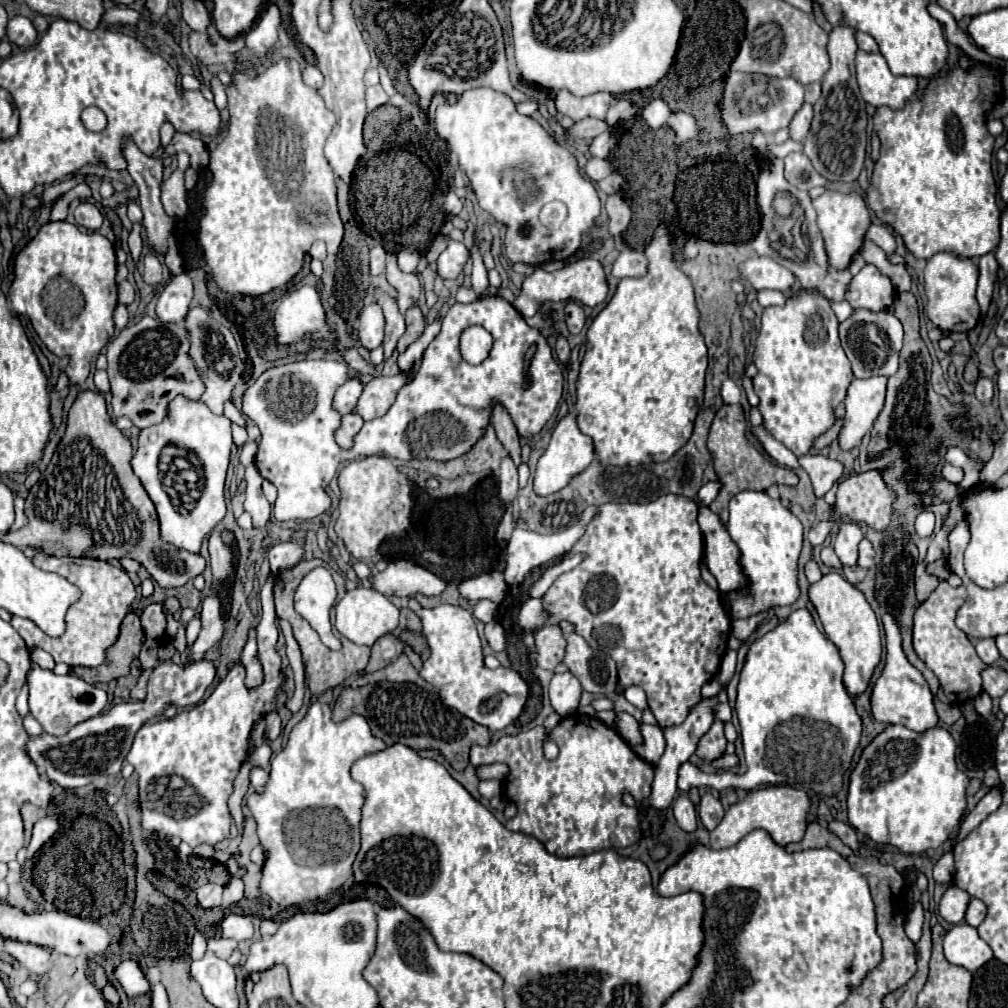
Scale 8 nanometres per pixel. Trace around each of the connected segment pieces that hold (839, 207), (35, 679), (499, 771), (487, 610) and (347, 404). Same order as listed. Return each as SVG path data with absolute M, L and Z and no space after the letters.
M826 190L812 204L816 210L816 224L818 224L820 234L824 238L824 248L826 248L830 266L834 266L836 270L848 268L852 258L860 252L862 242L864 242L864 234L870 226L870 210L868 210L864 198L858 192L842 194L836 190Z
M34 666L28 672L26 684L28 684L30 714L42 724L44 732L48 732L52 736L62 736L72 726L76 726L76 724L92 718L92 716L98 716L108 702L106 692L96 688L94 684L88 684L74 674L58 676L52 670L44 670L44 668L38 668L38 666Z
M490 764L490 766L480 766L478 768L478 776L484 778L498 778L504 780L508 774L508 766L506 764Z
M478 600L474 604L474 616L482 622L492 622L496 618L496 604L492 604L490 600Z
M348 378L348 382L336 390L336 396L334 396L334 404L332 406L342 416L344 414L350 414L356 408L356 402L360 398L360 392L362 392L362 382L358 378Z

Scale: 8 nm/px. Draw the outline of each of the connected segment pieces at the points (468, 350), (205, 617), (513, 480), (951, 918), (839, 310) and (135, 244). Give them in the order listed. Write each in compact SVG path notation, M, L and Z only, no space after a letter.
M470 326L460 337L460 352L468 364L480 364L488 358L492 348L492 336L482 326Z
M218 594L204 598L202 604L202 630L198 640L194 642L194 646L188 652L188 664L202 660L204 654L222 638L222 630L224 630L224 622L220 618L220 600Z
M506 456L500 464L500 476L498 476L498 488L500 488L500 498L504 502L510 502L516 498L518 492L518 472L516 464L512 462L510 456Z
M950 886L944 892L944 896L942 896L940 904L938 904L940 916L946 922L950 922L950 924L960 924L964 920L964 912L966 912L968 900L970 900L970 896L964 890L960 890L956 886Z
M832 302L832 310L836 312L836 316L838 316L840 322L844 322L854 312L854 308L848 302Z
M135 223L130 236L128 236L128 246L130 246L130 254L134 260L138 260L140 252L142 252L142 238L140 238L140 230L142 230L142 225Z

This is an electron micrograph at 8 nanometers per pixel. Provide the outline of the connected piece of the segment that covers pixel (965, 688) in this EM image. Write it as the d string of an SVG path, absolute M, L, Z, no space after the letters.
M940 582L940 586L930 594L926 602L922 602L914 614L914 650L918 658L936 674L940 680L940 688L952 704L960 704L972 700L982 690L980 672L986 664L978 658L974 646L968 636L954 624L956 612L966 600L966 588L952 588L948 582Z

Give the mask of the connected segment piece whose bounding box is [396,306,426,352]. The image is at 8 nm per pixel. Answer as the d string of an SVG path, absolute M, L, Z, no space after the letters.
M412 306L404 316L406 316L406 332L398 340L398 348L396 348L398 352L404 352L414 340L418 340L418 336L424 332L424 326L426 326L424 316L422 316L418 306Z

